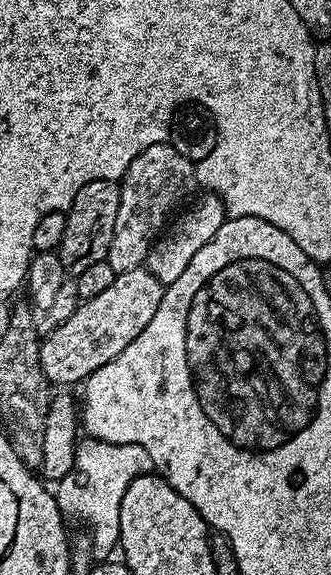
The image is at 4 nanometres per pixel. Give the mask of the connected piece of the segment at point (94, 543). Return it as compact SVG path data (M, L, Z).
M92 437L78 442L73 467L56 484L55 494L57 508L66 516L74 515L89 530L87 538L94 556L109 557L112 551L118 550L121 542L119 505L123 505L123 493L127 493L127 485L131 485L135 477L152 471L153 462L147 449L134 443L108 443Z

